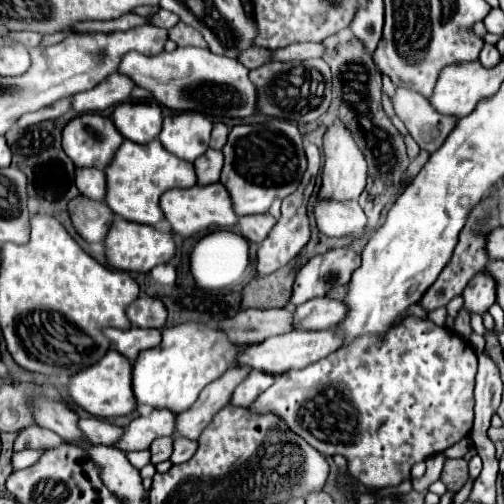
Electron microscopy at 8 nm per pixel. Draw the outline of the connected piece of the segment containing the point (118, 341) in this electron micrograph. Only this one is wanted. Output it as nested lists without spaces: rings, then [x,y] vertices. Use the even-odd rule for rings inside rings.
[[[131,327],[127,331],[105,329],[105,335],[111,339],[111,345],[129,361],[135,361],[135,357],[143,349],[151,349],[161,343],[161,329],[141,329],[141,327]]]

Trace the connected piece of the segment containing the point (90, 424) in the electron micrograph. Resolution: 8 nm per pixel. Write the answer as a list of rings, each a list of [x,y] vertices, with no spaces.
[[[95,417],[81,419],[79,427],[93,445],[115,445],[115,441],[119,441],[119,437],[123,437],[123,427],[111,425],[107,421],[101,421]]]

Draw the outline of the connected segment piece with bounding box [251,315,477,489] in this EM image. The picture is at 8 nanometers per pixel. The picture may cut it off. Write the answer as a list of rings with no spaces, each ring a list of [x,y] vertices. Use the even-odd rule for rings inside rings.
[[[405,317],[403,321],[391,325],[391,329],[383,335],[383,341],[375,341],[375,337],[357,337],[355,341],[343,345],[341,349],[337,349],[335,353],[331,353],[329,357],[307,365],[305,369],[299,371],[291,371],[291,373],[283,373],[277,377],[277,381],[251,405],[253,411],[257,413],[277,413],[281,419],[285,419],[285,423],[289,425],[289,429],[293,433],[297,433],[299,437],[303,437],[309,445],[313,445],[321,455],[343,455],[347,459],[347,471],[367,489],[381,489],[381,487],[397,487],[401,481],[411,479],[411,467],[419,461],[425,461],[437,453],[443,453],[445,449],[449,449],[451,445],[459,443],[463,437],[469,435],[471,427],[473,427],[473,385],[475,385],[475,375],[477,375],[477,355],[473,351],[473,345],[459,337],[457,333],[453,333],[447,327],[439,327],[429,319],[419,319],[419,317]]]

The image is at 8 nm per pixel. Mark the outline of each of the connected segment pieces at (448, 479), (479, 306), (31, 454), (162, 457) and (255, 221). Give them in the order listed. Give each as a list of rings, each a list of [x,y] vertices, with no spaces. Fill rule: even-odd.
[[[447,459],[443,473],[441,473],[441,481],[447,485],[449,491],[457,493],[463,483],[467,479],[467,459]]]
[[[481,269],[463,291],[463,299],[469,313],[485,313],[495,303],[495,281],[491,281],[491,277],[487,277],[487,273]]]
[[[25,449],[25,451],[19,451],[19,453],[13,453],[13,469],[15,471],[19,471],[19,469],[25,469],[25,467],[31,467],[37,459],[39,459],[39,455],[41,455],[43,451],[35,451],[35,449]]]
[[[159,437],[151,447],[151,463],[157,465],[161,461],[167,461],[171,457],[171,451],[173,451],[173,437]]]
[[[269,213],[239,217],[241,235],[243,235],[247,241],[253,241],[253,243],[261,243],[261,241],[269,235],[269,231],[271,231],[273,225],[275,225],[275,219],[273,219]]]

